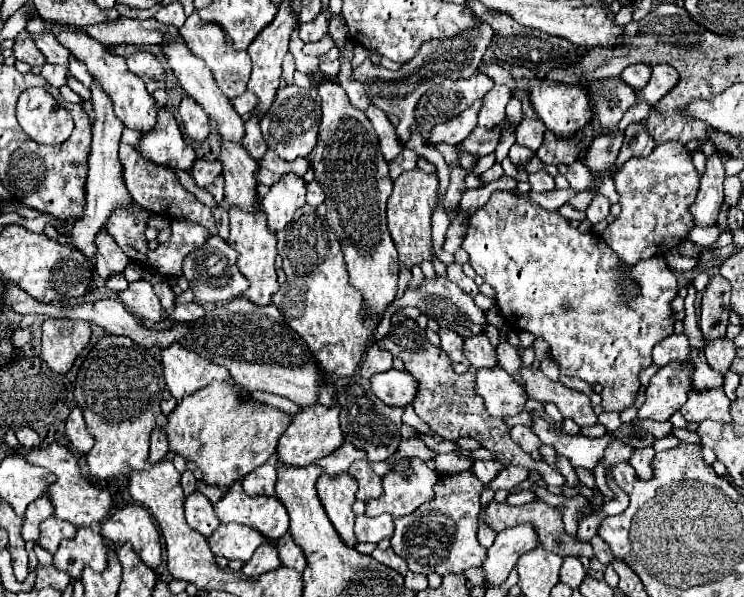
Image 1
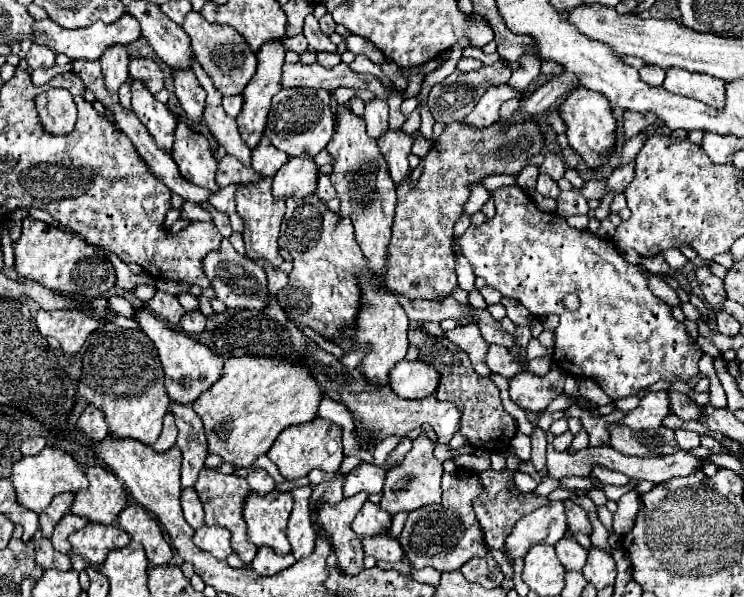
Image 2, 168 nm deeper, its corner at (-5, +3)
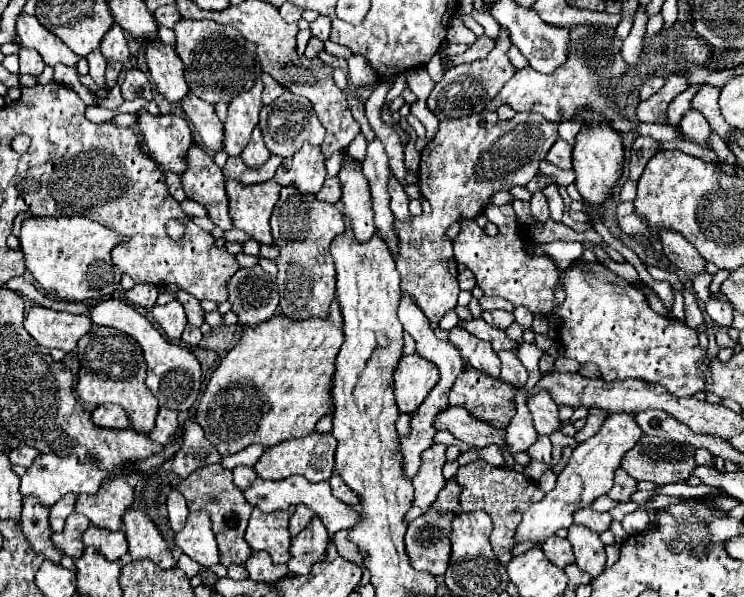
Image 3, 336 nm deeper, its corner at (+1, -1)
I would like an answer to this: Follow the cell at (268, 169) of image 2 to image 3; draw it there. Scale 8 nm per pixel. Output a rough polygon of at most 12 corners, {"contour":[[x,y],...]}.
{"contour":[[254,128],[242,152],[248,168],[258,168],[270,158],[262,134]]}

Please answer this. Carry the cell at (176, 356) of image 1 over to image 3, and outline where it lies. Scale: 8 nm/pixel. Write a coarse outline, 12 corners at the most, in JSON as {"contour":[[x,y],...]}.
{"contour":[[122,300],[92,322],[132,336],[160,406],[184,412],[200,392],[200,362]]}

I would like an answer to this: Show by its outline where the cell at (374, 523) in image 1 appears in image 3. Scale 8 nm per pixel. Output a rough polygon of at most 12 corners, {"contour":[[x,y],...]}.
{"contour":[[258,478],[246,500],[262,512],[306,504],[328,532],[350,530],[358,512],[328,482]]}

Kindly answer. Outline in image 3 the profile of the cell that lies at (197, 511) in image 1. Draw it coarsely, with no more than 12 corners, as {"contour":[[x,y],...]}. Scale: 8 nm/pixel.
{"contour":[[178,490],[168,494],[168,524],[180,532],[188,518],[188,506]]}

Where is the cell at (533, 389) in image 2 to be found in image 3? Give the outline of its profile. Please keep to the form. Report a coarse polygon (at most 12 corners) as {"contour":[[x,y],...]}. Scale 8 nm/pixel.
{"contour":[[536,392],[526,400],[540,436],[562,426],[550,392]]}

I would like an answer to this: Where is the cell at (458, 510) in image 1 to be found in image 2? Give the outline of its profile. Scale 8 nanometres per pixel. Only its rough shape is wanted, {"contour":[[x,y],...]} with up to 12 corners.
{"contour":[[444,472],[440,504],[410,512],[398,538],[418,570],[486,554],[472,512],[478,474]]}

